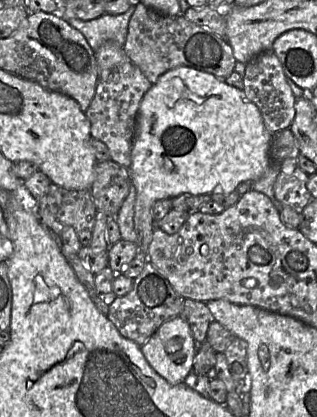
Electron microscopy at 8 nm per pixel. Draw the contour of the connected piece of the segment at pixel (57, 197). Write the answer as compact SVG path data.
M52 183L49 191L39 199L37 214L42 224L52 231L58 240L58 235L65 227L72 227L82 246L89 246L92 241L97 207L93 202L89 190L68 189Z

